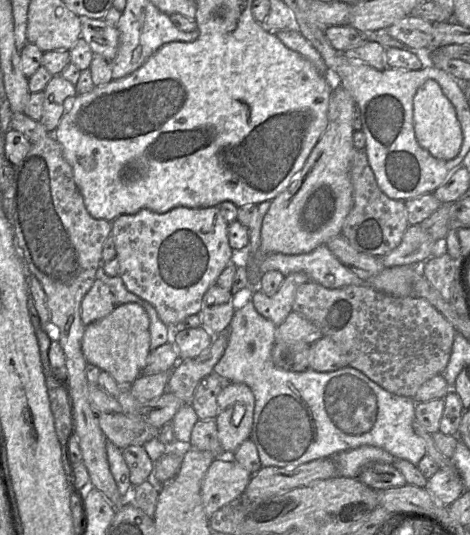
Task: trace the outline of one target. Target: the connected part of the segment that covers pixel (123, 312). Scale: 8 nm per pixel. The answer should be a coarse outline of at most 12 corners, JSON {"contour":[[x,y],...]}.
{"contour":[[117,305],[85,327],[87,363],[121,387],[151,352],[149,316]]}

